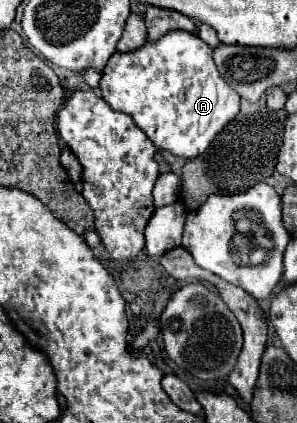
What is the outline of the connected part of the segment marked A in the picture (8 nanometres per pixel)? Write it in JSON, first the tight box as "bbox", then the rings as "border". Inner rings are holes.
{"bbox":[100,31,240,159],"border":[[[170,31],[156,43],[146,43],[144,47],[130,53],[116,51],[102,71],[100,91],[102,99],[112,109],[128,113],[158,149],[164,149],[182,159],[202,155],[210,147],[214,137],[240,111],[240,95],[232,91],[232,87],[220,77],[212,59],[212,49],[200,37],[186,31]]]}

